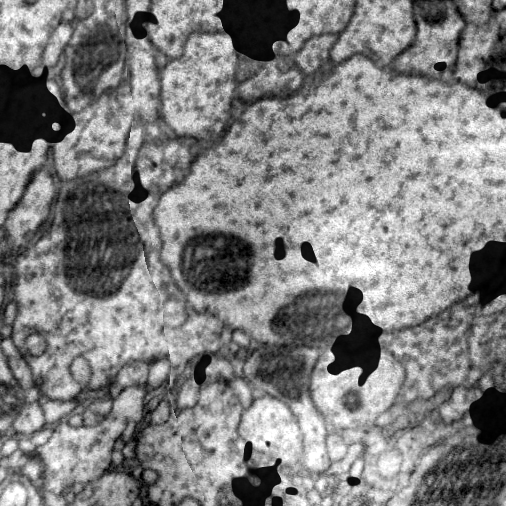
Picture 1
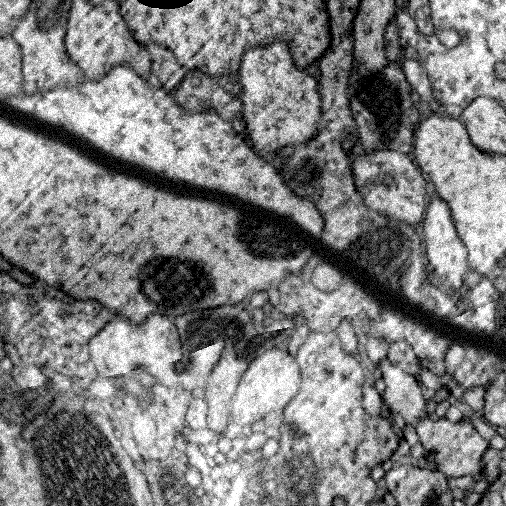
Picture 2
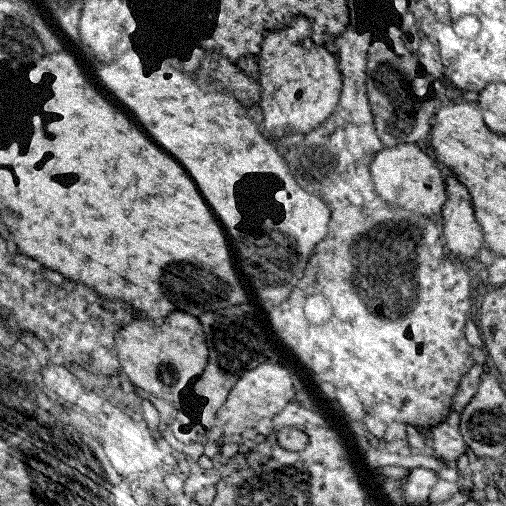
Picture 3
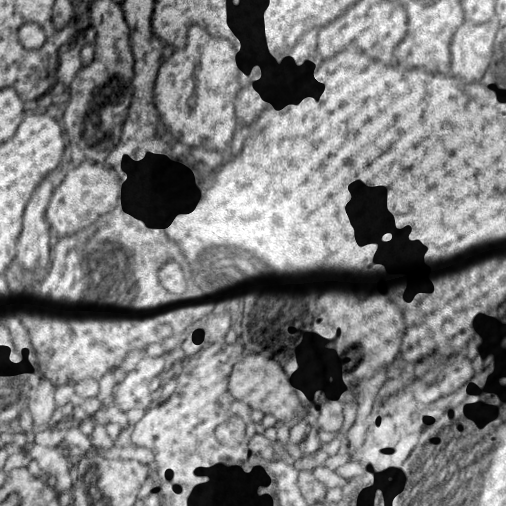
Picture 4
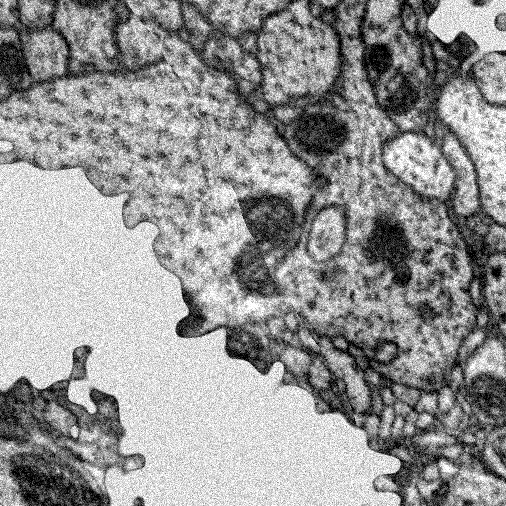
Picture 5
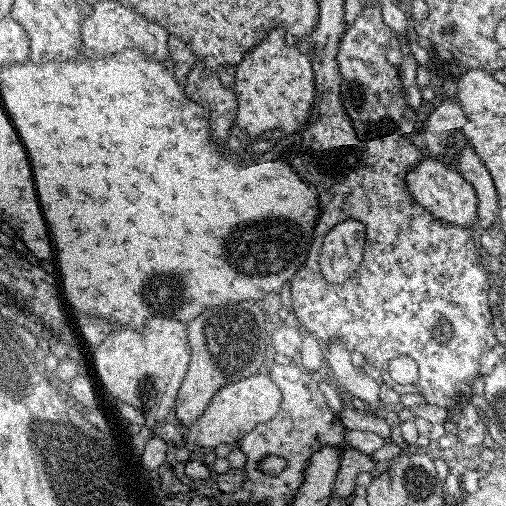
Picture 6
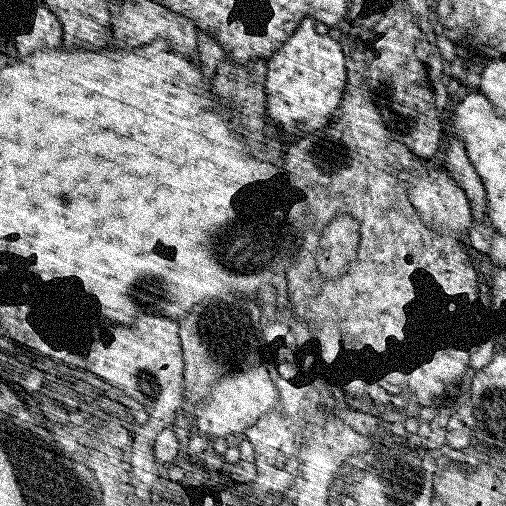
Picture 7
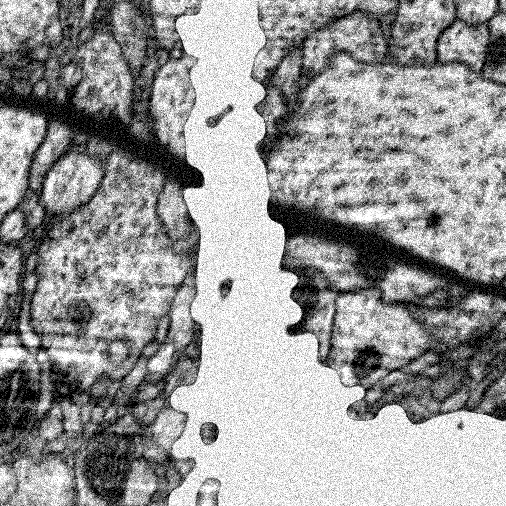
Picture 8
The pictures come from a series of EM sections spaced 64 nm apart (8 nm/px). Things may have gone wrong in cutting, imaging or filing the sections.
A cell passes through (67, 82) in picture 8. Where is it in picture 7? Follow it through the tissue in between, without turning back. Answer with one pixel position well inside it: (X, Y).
(423, 48)

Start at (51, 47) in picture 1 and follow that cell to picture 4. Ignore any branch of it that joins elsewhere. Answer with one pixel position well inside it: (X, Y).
(69, 64)

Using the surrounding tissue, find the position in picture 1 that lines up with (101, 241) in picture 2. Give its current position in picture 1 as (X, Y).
(395, 270)

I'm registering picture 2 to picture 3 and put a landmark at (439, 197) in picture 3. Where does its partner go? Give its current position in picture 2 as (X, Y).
(424, 209)

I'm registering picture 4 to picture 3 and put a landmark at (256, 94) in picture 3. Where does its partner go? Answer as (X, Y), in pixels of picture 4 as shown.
(239, 102)

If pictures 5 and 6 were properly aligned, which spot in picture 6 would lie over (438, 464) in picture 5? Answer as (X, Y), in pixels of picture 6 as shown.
(461, 482)

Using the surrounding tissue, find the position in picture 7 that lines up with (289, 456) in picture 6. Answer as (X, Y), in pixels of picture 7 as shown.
(289, 452)

